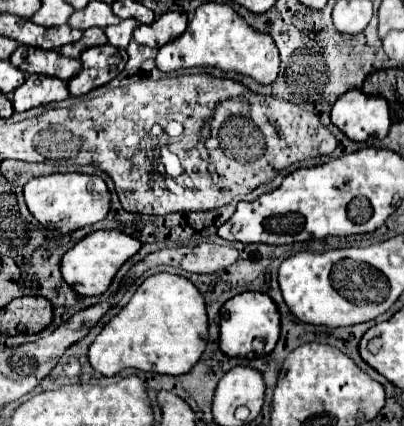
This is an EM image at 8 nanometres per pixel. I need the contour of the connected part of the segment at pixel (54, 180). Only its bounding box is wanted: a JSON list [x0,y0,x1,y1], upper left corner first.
[24,173,110,233]

